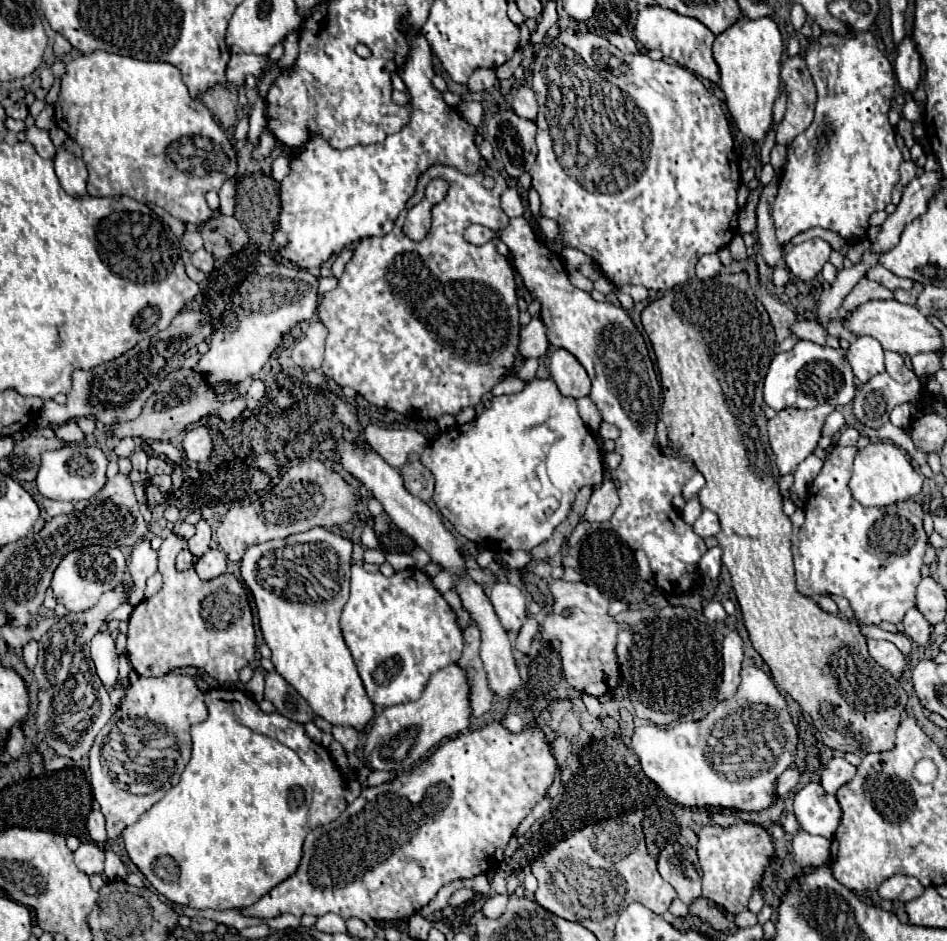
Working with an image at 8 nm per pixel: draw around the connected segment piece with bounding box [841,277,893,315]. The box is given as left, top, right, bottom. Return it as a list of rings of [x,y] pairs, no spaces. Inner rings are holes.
[[[861,279],[853,289],[851,293],[847,295],[847,299],[843,299],[843,311],[849,315],[851,311],[855,311],[855,307],[871,301],[871,299],[891,299],[891,291],[885,289],[883,285],[875,283],[875,281],[869,281],[869,279]]]

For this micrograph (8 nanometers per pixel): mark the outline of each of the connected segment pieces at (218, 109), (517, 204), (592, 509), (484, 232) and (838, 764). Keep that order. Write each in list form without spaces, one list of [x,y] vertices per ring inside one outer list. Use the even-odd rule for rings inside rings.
[[[215,85],[207,93],[199,95],[199,101],[213,113],[219,125],[225,129],[235,125],[235,107],[237,107],[237,93],[235,93],[235,105],[233,105],[233,91],[223,85]]]
[[[507,187],[503,191],[503,195],[501,195],[501,209],[509,217],[521,217],[523,215],[523,203],[521,203],[521,197],[519,197],[515,187]]]
[[[603,481],[599,489],[593,489],[593,495],[587,503],[585,517],[589,521],[609,521],[619,505],[617,487],[613,481]]]
[[[471,225],[465,229],[465,239],[473,245],[481,245],[485,241],[491,241],[495,237],[495,233],[483,225]]]
[[[833,757],[833,759],[829,761],[829,765],[823,769],[821,785],[823,785],[823,789],[825,789],[827,793],[835,795],[837,789],[839,789],[843,783],[847,783],[847,781],[851,781],[851,779],[855,777],[855,773],[857,773],[857,769],[855,769],[851,763],[847,763],[843,757]]]

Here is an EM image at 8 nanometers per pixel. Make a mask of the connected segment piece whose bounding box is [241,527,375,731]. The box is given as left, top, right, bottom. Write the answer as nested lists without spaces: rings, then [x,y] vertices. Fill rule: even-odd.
[[[315,527],[305,533],[249,547],[241,561],[241,577],[255,597],[259,625],[265,643],[273,651],[271,661],[275,665],[275,671],[299,691],[299,695],[311,705],[315,715],[323,717],[331,725],[349,725],[357,731],[363,731],[365,725],[375,717],[375,705],[365,693],[363,681],[357,673],[357,667],[339,627],[341,611],[349,599],[351,549],[353,543],[349,539],[333,535],[323,527]]]

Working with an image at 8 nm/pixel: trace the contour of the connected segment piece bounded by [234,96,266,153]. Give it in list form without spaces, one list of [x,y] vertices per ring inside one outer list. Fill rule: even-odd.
[[[259,96],[250,112],[250,126],[247,137],[243,141],[237,141],[234,144],[234,149],[237,153],[241,151],[247,142],[257,143],[259,141],[266,126],[265,109],[265,99]]]

